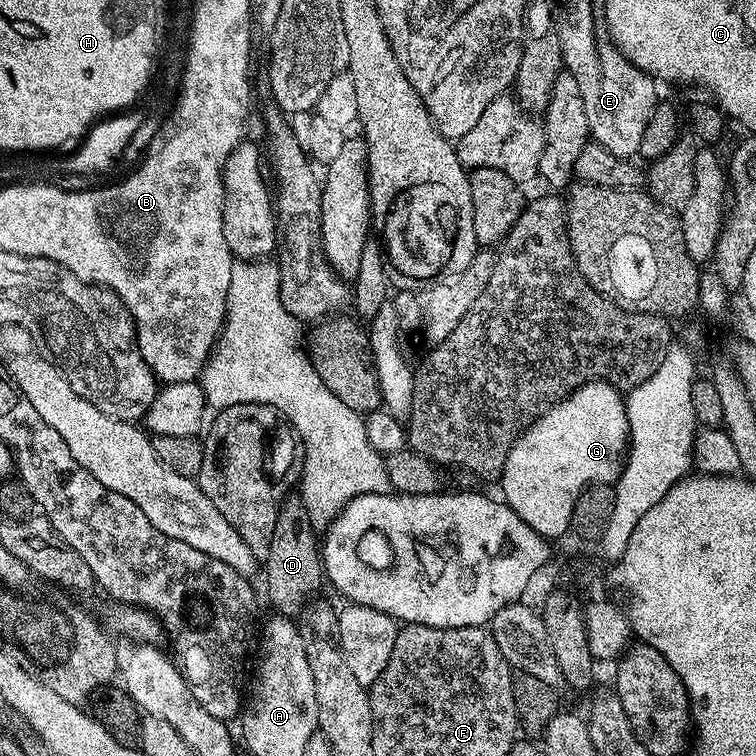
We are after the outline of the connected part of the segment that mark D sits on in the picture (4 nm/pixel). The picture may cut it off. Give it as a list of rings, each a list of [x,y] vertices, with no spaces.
[[[289,494],[284,497],[278,510],[278,522],[274,522],[274,538],[270,538],[268,557],[262,562],[262,572],[268,575],[268,600],[273,604],[275,611],[281,616],[289,618],[299,617],[304,611],[305,604],[313,599],[316,587],[322,584],[322,552],[318,547],[318,532],[312,526],[310,514],[306,514],[304,499],[298,494]]]

